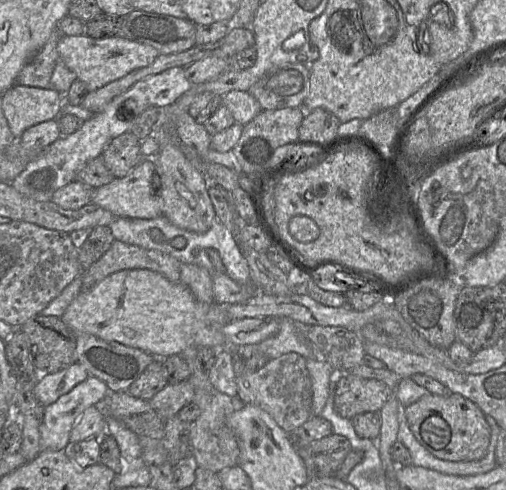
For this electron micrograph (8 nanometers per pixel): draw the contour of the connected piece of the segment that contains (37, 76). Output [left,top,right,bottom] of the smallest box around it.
[16,31,61,89]

